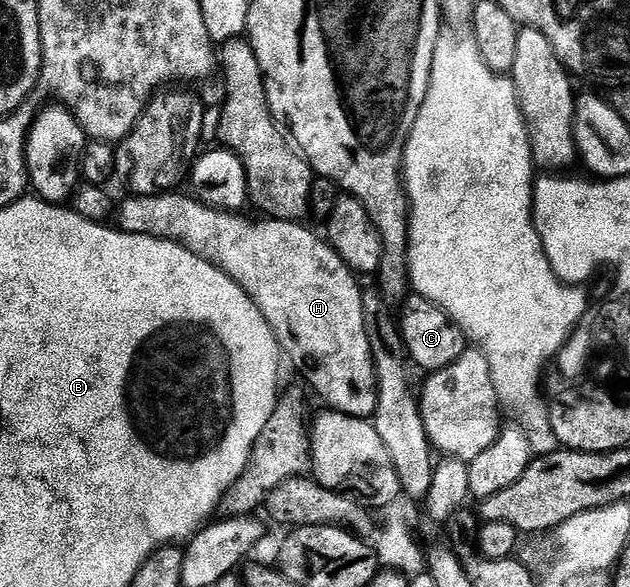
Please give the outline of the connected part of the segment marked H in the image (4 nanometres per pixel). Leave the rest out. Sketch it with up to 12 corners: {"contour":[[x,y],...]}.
{"contour":[[127,196],[257,304],[324,407],[370,419],[360,279],[299,222]]}

